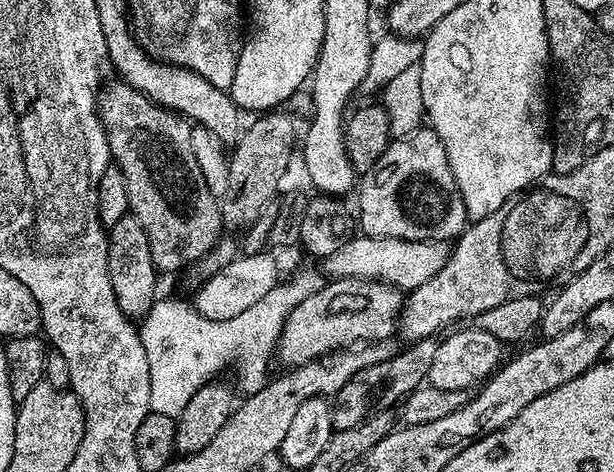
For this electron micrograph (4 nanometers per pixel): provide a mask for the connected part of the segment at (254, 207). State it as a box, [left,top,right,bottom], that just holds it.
[218,111,297,230]

